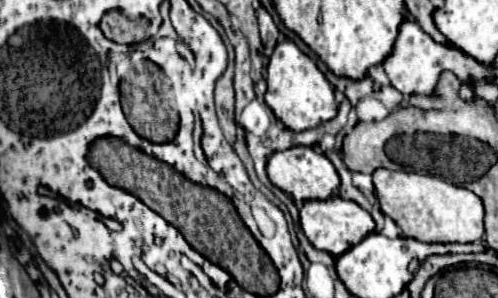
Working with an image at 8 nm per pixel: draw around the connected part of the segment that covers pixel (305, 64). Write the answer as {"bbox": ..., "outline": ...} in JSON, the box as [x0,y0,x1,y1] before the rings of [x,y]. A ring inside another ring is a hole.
{"bbox":[266,40,338,132],"outline":[[[290,40],[280,42],[268,62],[268,90],[266,104],[272,108],[276,118],[290,130],[302,132],[308,128],[316,128],[322,122],[328,122],[336,116],[338,104],[334,100],[334,90],[326,76],[318,70],[318,66],[298,50],[298,46]]]}

